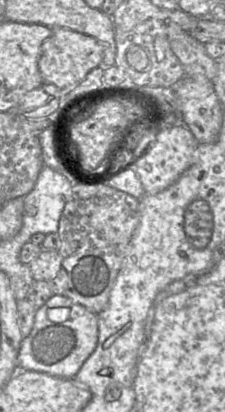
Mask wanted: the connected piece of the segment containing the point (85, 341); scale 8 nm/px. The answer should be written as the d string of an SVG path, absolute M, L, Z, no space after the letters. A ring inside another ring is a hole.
M52 295L52 297L36 310L34 325L31 333L23 338L18 354L19 370L32 370L47 373L49 375L73 379L80 370L83 363L93 353L98 341L98 316L86 307L73 302L65 295ZM67 307L70 316L62 322L53 322L48 318L47 311L51 308Z

